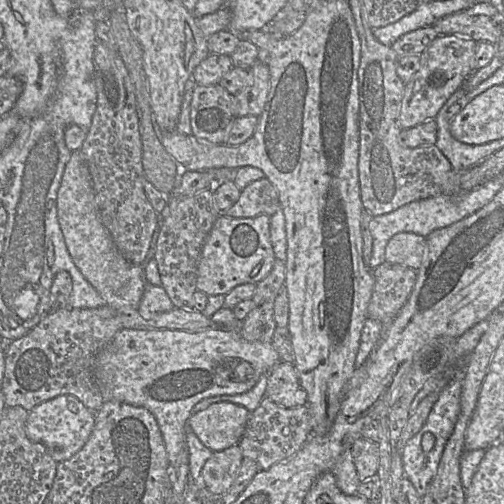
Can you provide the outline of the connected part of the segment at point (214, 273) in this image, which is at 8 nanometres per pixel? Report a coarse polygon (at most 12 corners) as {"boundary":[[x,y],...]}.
{"boundary":[[219,215],[197,290],[257,284],[276,259],[270,217]]}

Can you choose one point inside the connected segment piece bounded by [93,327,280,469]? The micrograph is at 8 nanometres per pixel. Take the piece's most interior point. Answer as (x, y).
(168, 372)

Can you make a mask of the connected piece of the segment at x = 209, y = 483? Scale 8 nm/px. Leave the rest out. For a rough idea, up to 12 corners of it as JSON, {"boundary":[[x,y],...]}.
{"boundary":[[238,445],[213,452],[200,482],[211,496],[233,485],[243,460]]}

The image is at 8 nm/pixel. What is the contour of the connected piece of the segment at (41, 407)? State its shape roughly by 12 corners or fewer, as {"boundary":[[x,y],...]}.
{"boundary":[[73,395],[34,407],[26,436],[60,463],[87,442],[95,413]]}

